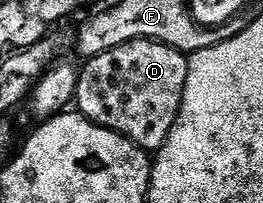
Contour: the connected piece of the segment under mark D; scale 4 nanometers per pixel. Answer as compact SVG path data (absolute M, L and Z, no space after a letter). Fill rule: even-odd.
M135 40L119 48L111 48L99 56L88 59L77 75L76 109L84 118L122 134L146 152L156 152L167 140L183 100L183 88L187 84L189 59L175 48L151 40Z

